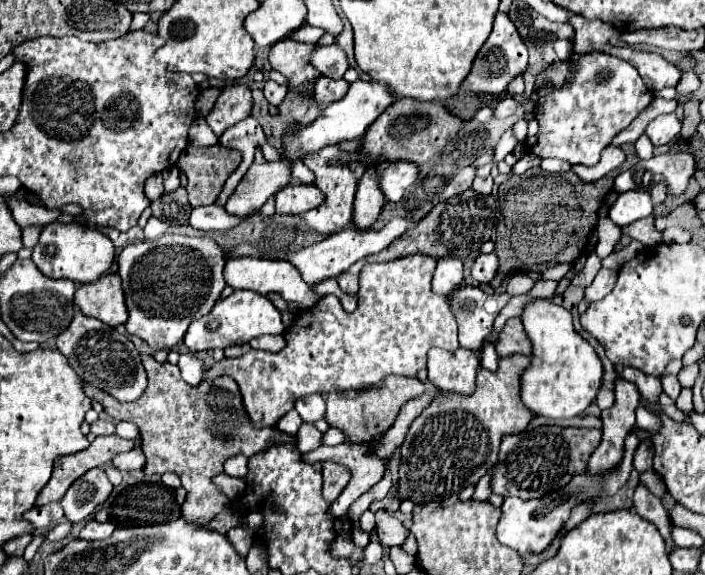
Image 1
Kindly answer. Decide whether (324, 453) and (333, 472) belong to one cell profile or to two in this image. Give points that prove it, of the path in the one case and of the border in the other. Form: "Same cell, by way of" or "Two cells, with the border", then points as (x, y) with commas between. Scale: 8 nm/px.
Two cells, with the border (324, 462), (333, 461), (334, 463), (341, 463), (349, 467), (353, 473), (349, 485), (331, 504)

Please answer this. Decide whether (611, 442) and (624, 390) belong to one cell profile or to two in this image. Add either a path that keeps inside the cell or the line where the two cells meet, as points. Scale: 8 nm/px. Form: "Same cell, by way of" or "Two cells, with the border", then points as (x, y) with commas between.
Same cell, by way of (622, 417)

